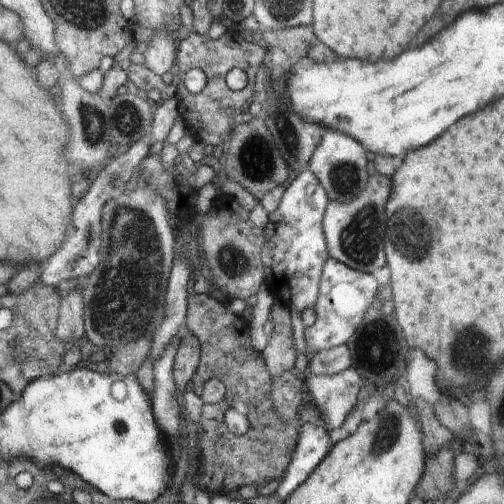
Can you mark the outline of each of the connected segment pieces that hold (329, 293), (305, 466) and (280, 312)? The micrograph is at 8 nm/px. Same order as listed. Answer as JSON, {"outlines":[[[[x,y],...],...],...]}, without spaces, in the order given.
{"outlines":[[[[328,257],[320,278],[319,302],[315,306],[316,321],[312,326],[304,328],[304,342],[308,351],[322,352],[352,343],[354,332],[368,311],[368,306],[371,308],[376,300],[376,286],[378,284],[372,273],[364,276],[362,272],[352,270],[348,265],[344,266],[340,261]]],[[[305,400],[300,414],[302,426],[298,429],[298,440],[291,454],[286,474],[280,480],[275,494],[278,498],[285,498],[294,492],[313,470],[330,452],[332,438],[329,435],[327,424],[320,416],[316,406],[310,400]]],[[[276,298],[272,306],[272,320],[274,320],[274,332],[268,336],[268,345],[261,352],[261,359],[273,380],[284,370],[295,367],[297,350],[289,308],[280,304]]]]}

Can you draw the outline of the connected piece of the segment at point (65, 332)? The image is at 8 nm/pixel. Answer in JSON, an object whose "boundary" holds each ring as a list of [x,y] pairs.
{"boundary":[[[77,290],[61,297],[59,322],[56,328],[56,338],[66,344],[76,342],[84,334],[84,312],[83,293]]]}

